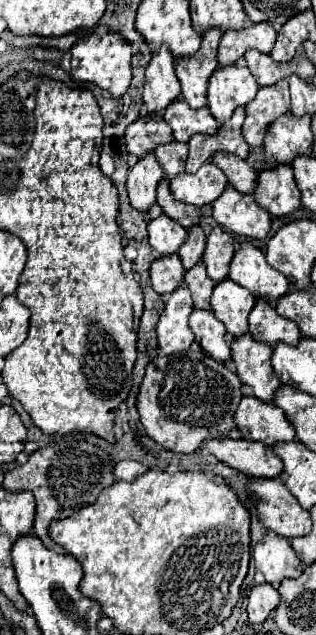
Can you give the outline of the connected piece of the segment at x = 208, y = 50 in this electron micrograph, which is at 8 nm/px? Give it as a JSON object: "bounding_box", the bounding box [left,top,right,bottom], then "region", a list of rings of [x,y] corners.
{"bounding_box":[176,30,222,108],"region":[[[206,30],[206,34],[202,34],[202,46],[198,54],[176,60],[176,76],[182,84],[182,96],[192,108],[206,104],[206,82],[218,68],[216,48],[220,36],[222,30]]]}

